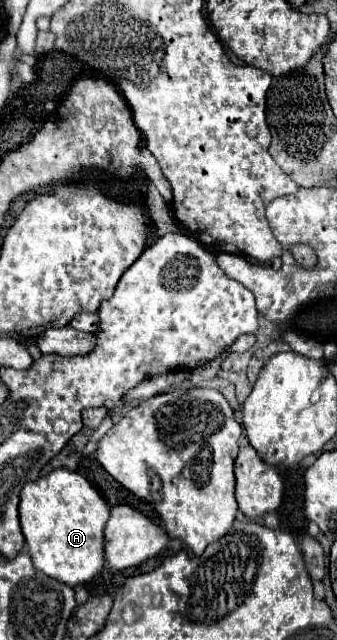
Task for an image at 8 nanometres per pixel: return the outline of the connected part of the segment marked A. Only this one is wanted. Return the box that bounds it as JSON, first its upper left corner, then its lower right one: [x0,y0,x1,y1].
[20,468,110,588]

